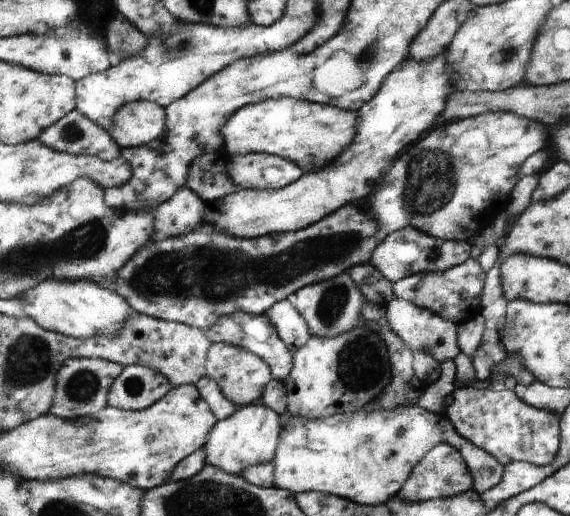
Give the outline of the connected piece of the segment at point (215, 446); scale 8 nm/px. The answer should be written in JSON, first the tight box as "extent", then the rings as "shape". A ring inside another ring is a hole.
{"extent":[203,402,281,476],"shape":[[[260,402],[238,407],[232,417],[218,420],[211,430],[207,443],[203,447],[206,453],[205,463],[219,467],[226,473],[241,476],[244,469],[252,467],[252,464],[273,462],[281,428],[280,417],[276,415],[275,410]]]}

